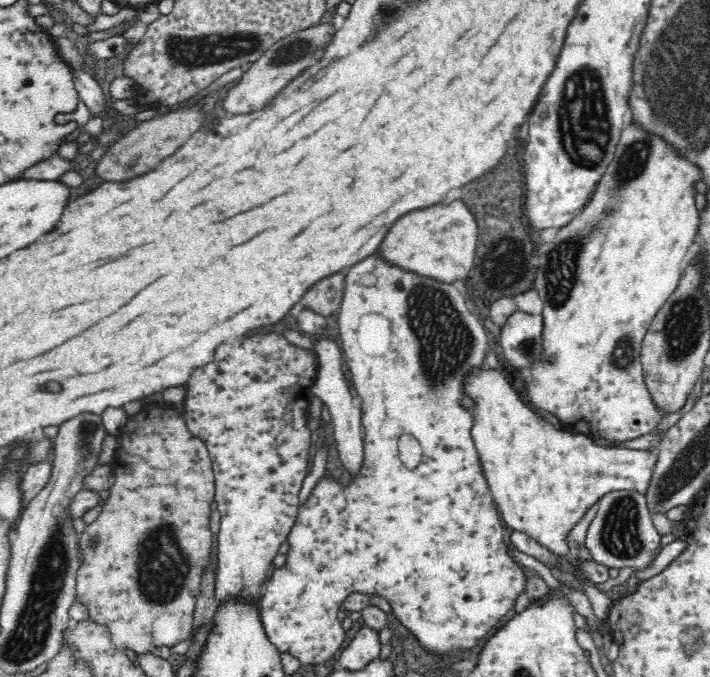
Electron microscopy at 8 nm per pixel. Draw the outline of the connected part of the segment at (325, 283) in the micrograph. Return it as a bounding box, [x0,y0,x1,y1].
[301,272,346,316]

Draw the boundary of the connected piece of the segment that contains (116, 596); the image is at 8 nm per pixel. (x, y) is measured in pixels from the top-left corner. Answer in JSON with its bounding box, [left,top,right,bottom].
[76,408,214,655]

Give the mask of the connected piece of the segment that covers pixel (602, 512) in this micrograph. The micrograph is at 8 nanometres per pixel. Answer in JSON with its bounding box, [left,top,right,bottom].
[585,490,660,571]

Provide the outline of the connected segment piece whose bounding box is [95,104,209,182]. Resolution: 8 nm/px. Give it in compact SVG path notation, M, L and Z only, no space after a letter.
M200 105L186 106L186 108L170 111L164 116L156 116L148 122L138 123L130 132L122 135L112 146L102 154L96 162L96 176L110 182L114 180L130 180L152 170L160 160L174 154L194 132L200 131L209 121L200 115Z

